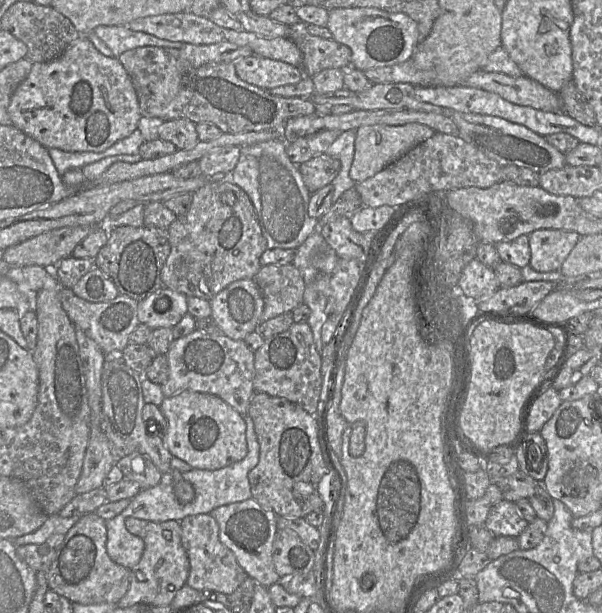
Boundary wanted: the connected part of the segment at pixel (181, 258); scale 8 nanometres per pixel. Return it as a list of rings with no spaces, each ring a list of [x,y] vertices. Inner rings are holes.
[[[219,179],[215,181],[209,181],[206,185],[198,189],[192,194],[192,202],[189,210],[182,216],[177,216],[176,220],[171,223],[168,227],[168,240],[170,244],[170,253],[167,260],[161,270],[161,280],[164,287],[171,289],[172,291],[183,293],[187,297],[194,296],[210,301],[215,295],[217,295],[221,290],[227,287],[230,283],[241,280],[241,279],[254,279],[255,275],[259,271],[260,257],[263,252],[268,249],[265,237],[262,234],[262,230],[257,218],[254,206],[249,198],[249,196],[231,179]],[[225,191],[231,191],[235,194],[236,201],[233,205],[226,205],[220,200],[221,193]]]

